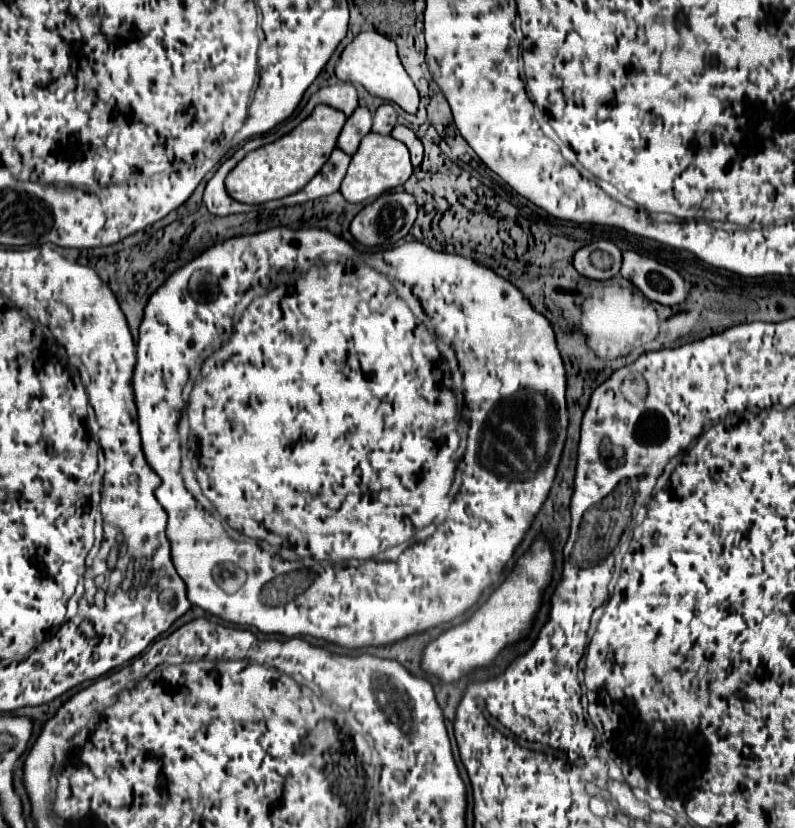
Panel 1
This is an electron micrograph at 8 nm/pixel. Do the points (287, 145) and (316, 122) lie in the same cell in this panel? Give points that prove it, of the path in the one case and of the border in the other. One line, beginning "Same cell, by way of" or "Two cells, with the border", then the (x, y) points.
Same cell, by way of (299, 131)

